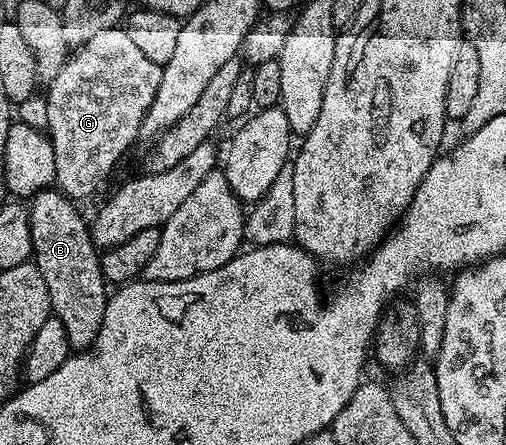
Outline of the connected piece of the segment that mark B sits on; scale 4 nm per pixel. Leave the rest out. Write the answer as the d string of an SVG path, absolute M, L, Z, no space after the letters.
M52 187L30 198L27 218L31 224L33 260L45 279L45 287L49 287L51 312L61 319L72 350L82 351L92 345L103 326L109 282L99 266L101 253L91 237L88 222L75 209L76 202Z

